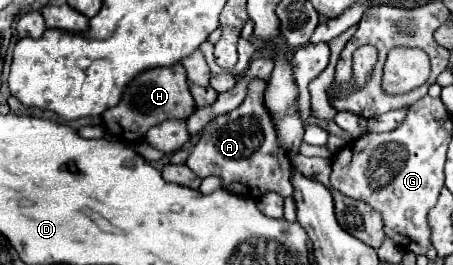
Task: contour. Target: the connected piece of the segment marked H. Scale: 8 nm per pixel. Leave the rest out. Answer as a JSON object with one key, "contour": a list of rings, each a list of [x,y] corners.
{"contour":[[[174,64],[170,68],[152,68],[134,78],[120,104],[116,108],[110,108],[104,112],[104,124],[112,136],[122,138],[124,142],[138,142],[144,138],[148,128],[164,122],[164,120],[188,120],[192,112],[196,110],[194,98],[188,88],[186,70],[182,64]]]}

